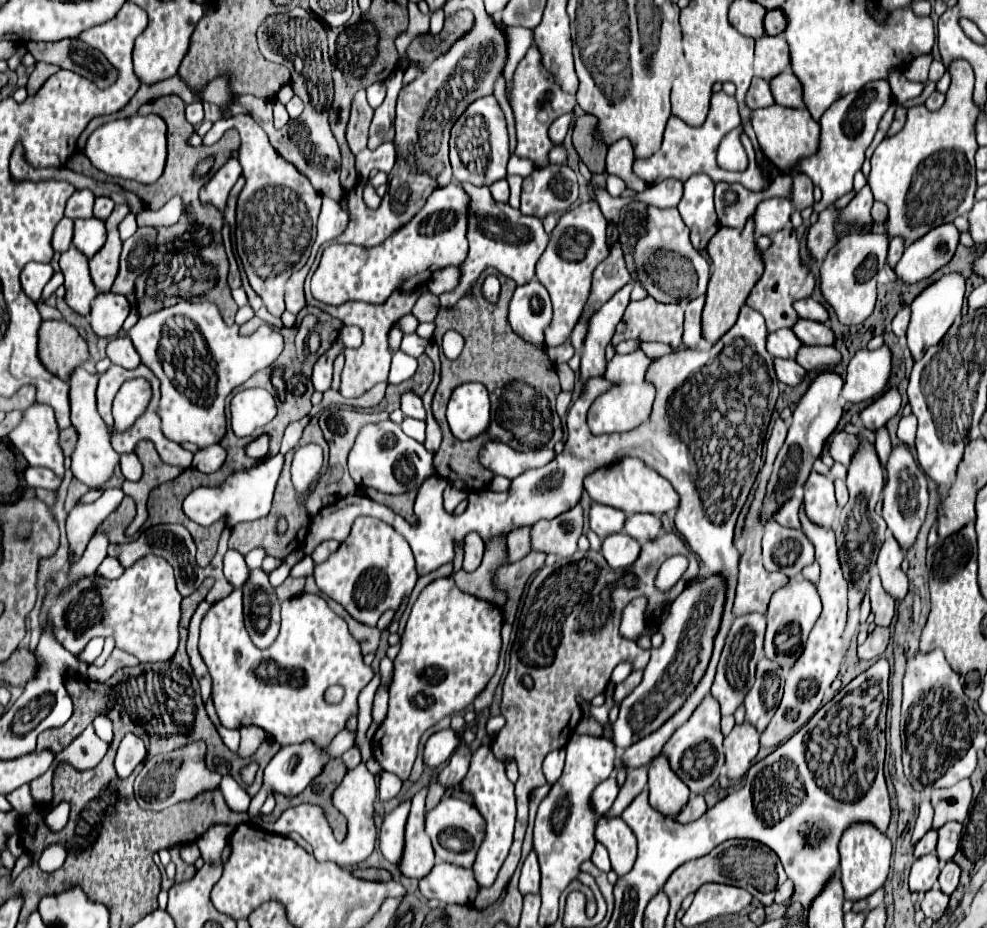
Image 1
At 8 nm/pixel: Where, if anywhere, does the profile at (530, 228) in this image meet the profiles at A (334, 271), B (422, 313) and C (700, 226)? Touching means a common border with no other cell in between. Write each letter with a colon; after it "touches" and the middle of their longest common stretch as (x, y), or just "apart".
A: touches (467, 221)
B: touches (439, 301)
C: apart

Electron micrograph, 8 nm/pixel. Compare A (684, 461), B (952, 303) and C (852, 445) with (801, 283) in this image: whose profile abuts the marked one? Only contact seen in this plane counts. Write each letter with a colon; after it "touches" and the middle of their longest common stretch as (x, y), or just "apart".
A: touches (760, 314)
B: apart
C: apart

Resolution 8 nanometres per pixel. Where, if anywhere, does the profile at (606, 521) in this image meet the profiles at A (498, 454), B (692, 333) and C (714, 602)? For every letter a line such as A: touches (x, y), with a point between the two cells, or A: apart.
A: apart
B: apart
C: apart

